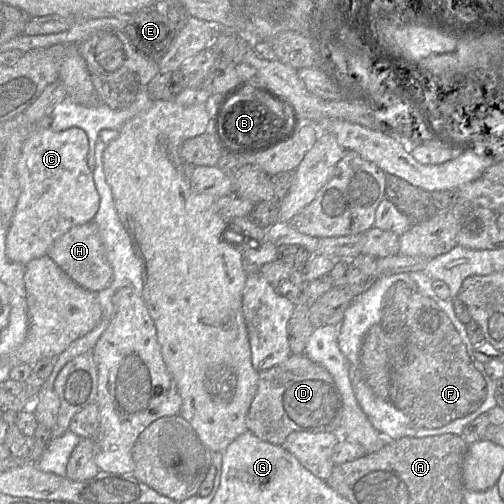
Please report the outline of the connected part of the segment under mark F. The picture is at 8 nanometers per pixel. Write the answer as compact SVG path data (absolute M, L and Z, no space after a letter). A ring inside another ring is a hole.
M397 281L384 296L381 325L391 349L389 400L415 427L440 428L482 405L486 383L452 321L435 301Z

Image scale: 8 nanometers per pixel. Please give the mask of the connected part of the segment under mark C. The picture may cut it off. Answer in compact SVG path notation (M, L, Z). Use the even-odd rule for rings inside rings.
M49 127L30 136L24 143L17 162L17 174L21 193L8 227L6 237L6 256L12 262L26 266L31 260L47 255L54 242L72 227L92 221L99 208L93 174L87 165L88 138L86 133L71 127L55 132Z

